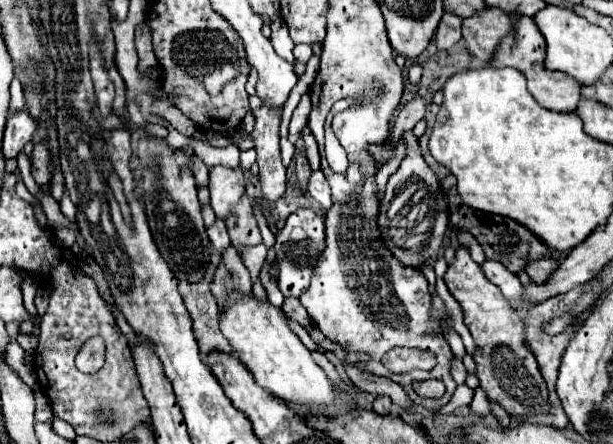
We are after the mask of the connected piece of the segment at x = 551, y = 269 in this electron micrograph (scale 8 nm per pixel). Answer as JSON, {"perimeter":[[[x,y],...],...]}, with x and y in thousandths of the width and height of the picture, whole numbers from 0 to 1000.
{"perimeter":[[[873,588],[869,597],[863,597],[860,619],[876,642],[886,642],[905,610],[909,610],[909,588]]]}

